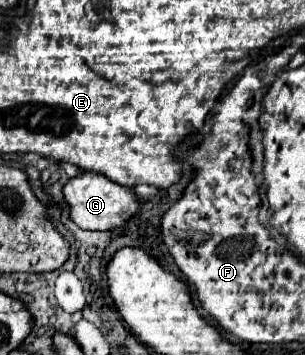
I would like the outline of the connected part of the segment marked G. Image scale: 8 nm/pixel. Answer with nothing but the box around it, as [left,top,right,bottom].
[62,171,138,231]

